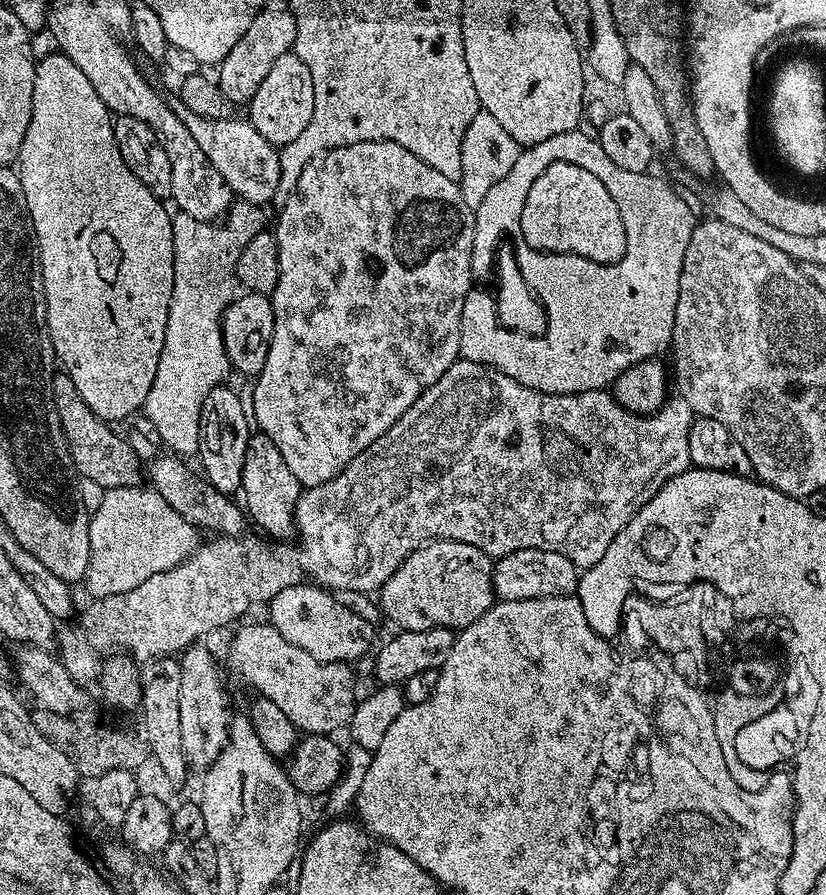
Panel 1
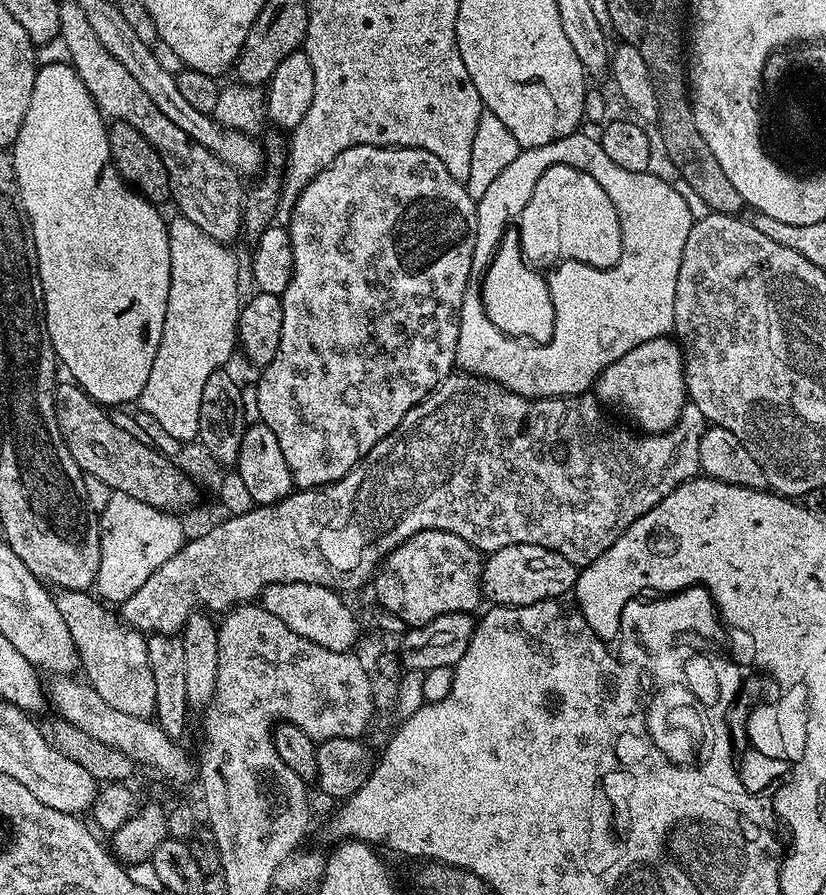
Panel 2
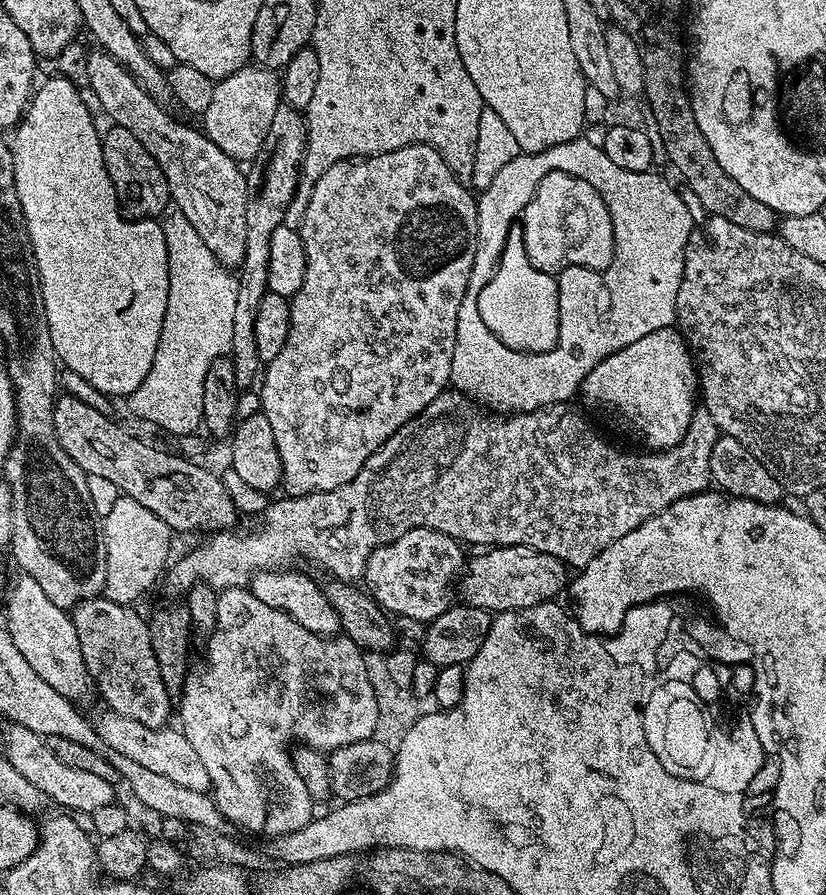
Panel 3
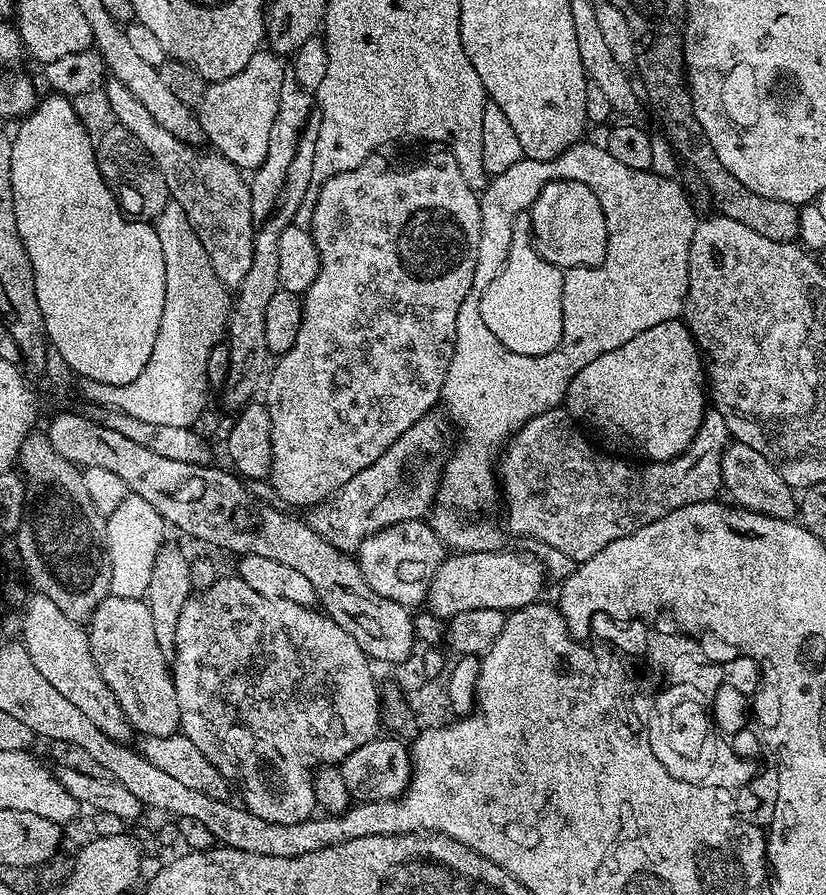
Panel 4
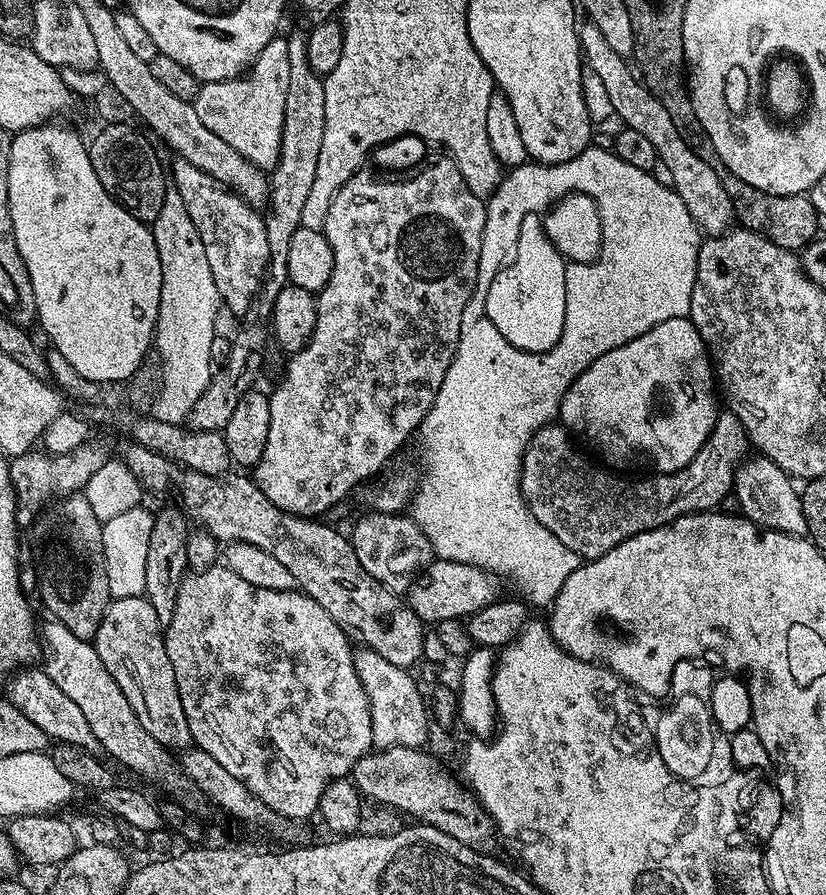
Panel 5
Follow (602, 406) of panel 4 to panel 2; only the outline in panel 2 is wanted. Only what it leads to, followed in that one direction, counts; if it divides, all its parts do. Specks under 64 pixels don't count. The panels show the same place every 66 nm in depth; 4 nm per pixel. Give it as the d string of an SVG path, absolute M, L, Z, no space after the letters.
M668 336L642 342L642 346L636 346L630 354L624 354L618 362L610 362L610 366L602 370L594 385L594 395L605 409L613 408L641 433L670 431L678 422L684 405L689 403L684 381L684 355L680 353L679 344Z

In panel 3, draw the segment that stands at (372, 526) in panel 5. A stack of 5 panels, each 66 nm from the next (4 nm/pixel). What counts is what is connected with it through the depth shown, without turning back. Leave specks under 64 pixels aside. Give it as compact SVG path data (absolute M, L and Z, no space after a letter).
M415 528L402 534L402 538L394 538L394 542L378 546L378 550L374 550L374 554L370 554L366 562L362 580L366 585L368 595L393 617L405 616L421 622L431 622L453 603L454 581L461 575L466 564L466 555L464 556L463 551L465 552L465 549L459 540L450 538L438 530Z

